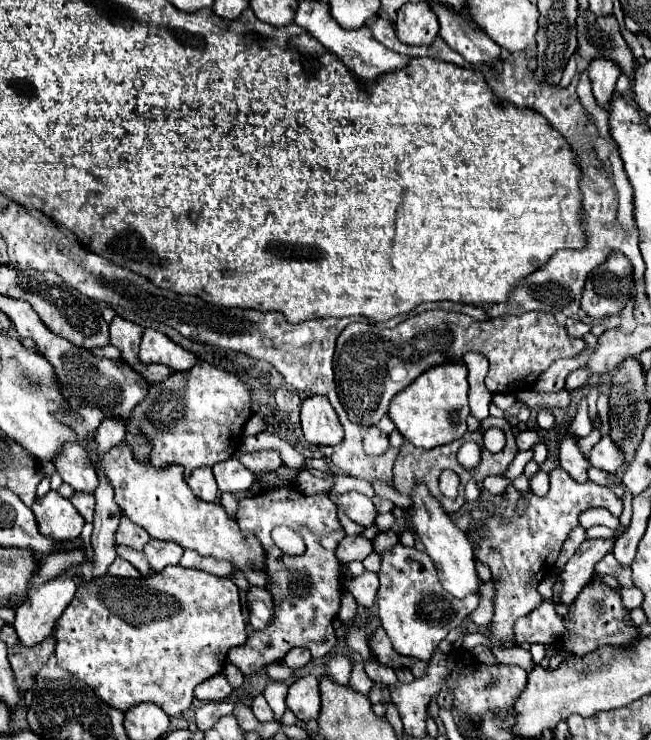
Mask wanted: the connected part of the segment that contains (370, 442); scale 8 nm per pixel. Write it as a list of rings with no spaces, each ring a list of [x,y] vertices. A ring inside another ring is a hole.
[[[376,425],[366,429],[366,433],[364,433],[364,451],[368,455],[382,455],[388,447],[390,447],[390,443],[388,443],[386,433],[382,433]]]

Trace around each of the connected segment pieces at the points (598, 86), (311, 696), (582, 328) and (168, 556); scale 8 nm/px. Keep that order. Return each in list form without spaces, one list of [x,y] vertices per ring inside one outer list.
[[[596,59],[596,61],[590,61],[588,75],[590,75],[590,81],[592,81],[592,93],[596,97],[596,103],[604,111],[608,111],[606,105],[610,105],[610,97],[614,97],[616,79],[620,77],[618,65],[614,65],[608,59]]]
[[[306,675],[306,677],[296,679],[290,685],[286,705],[304,723],[310,719],[318,719],[318,713],[320,713],[318,679],[314,675]]]
[[[566,319],[566,331],[570,337],[584,337],[586,333],[590,333],[590,325],[584,321],[574,321],[574,319]]]
[[[150,539],[144,545],[144,553],[146,559],[150,561],[150,567],[158,573],[168,565],[176,565],[184,553],[184,549],[180,545],[174,545],[170,541],[158,541],[158,539]]]

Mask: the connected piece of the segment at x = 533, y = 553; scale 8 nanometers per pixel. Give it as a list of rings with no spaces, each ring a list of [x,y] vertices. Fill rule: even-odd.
[[[556,467],[550,473],[550,491],[544,497],[534,495],[532,491],[520,491],[520,499],[526,501],[528,507],[524,515],[518,513],[518,507],[514,509],[514,515],[510,521],[502,521],[502,515],[506,513],[508,507],[508,497],[506,493],[492,495],[490,491],[482,489],[478,507],[488,513],[484,523],[470,521],[468,533],[478,531],[484,527],[482,539],[474,541],[474,561],[480,561],[490,567],[492,571],[492,583],[496,589],[496,595],[492,599],[494,603],[494,617],[490,621],[490,631],[496,639],[496,643],[502,641],[514,641],[514,623],[534,611],[540,603],[542,597],[538,593],[540,581],[552,571],[556,560],[562,549],[562,543],[570,535],[570,531],[578,525],[578,517],[586,509],[594,507],[604,507],[616,517],[622,515],[622,499],[618,499],[608,487],[596,485],[592,481],[578,483],[574,481],[562,467]],[[492,505],[492,513],[488,507]]]

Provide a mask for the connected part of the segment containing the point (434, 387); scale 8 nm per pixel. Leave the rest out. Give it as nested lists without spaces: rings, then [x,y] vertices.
[[[444,363],[430,367],[402,389],[402,393],[390,403],[388,413],[402,437],[422,449],[434,449],[460,439],[466,433],[466,419],[470,415],[466,377],[468,369],[464,363]]]

